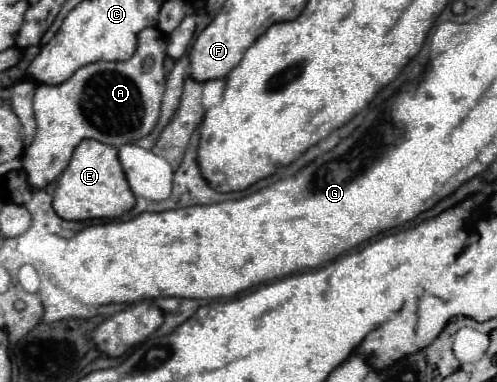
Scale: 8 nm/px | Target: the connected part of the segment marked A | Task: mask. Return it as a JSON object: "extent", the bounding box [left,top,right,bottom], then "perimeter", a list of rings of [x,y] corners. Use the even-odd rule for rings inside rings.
{"extent":[23,27,167,187],"perimeter":[[[145,27],[137,39],[136,51],[127,61],[91,63],[81,67],[61,85],[37,85],[33,97],[37,135],[23,155],[23,169],[33,187],[45,187],[49,181],[55,181],[71,161],[81,139],[95,139],[121,147],[123,143],[133,143],[153,131],[165,91],[163,61],[167,57],[167,41],[157,27]],[[87,85],[91,85],[89,95],[93,95],[93,113],[89,113],[89,117],[85,113]]]}

